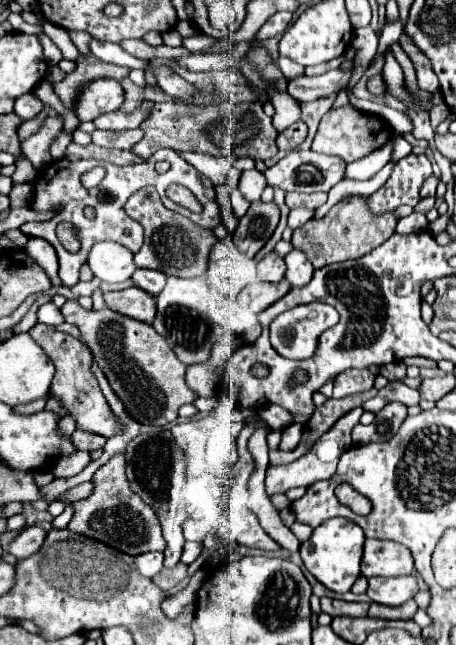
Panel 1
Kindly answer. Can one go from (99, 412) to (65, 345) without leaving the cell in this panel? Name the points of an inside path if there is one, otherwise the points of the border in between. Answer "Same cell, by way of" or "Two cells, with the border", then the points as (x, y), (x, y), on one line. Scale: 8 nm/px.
Same cell, by way of (79, 378)

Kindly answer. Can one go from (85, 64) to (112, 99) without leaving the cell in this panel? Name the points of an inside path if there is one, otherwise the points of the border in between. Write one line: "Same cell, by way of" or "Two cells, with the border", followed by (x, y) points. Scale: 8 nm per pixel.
Two cells, with the border (72, 108), (75, 101), (76, 91), (78, 91), (79, 88), (82, 88), (83, 84), (89, 83), (94, 79), (101, 78), (112, 78), (120, 82)

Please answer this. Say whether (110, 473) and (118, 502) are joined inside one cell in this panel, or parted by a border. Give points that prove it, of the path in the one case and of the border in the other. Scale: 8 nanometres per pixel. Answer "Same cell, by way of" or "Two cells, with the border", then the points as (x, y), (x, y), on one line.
Same cell, by way of (100, 490)

